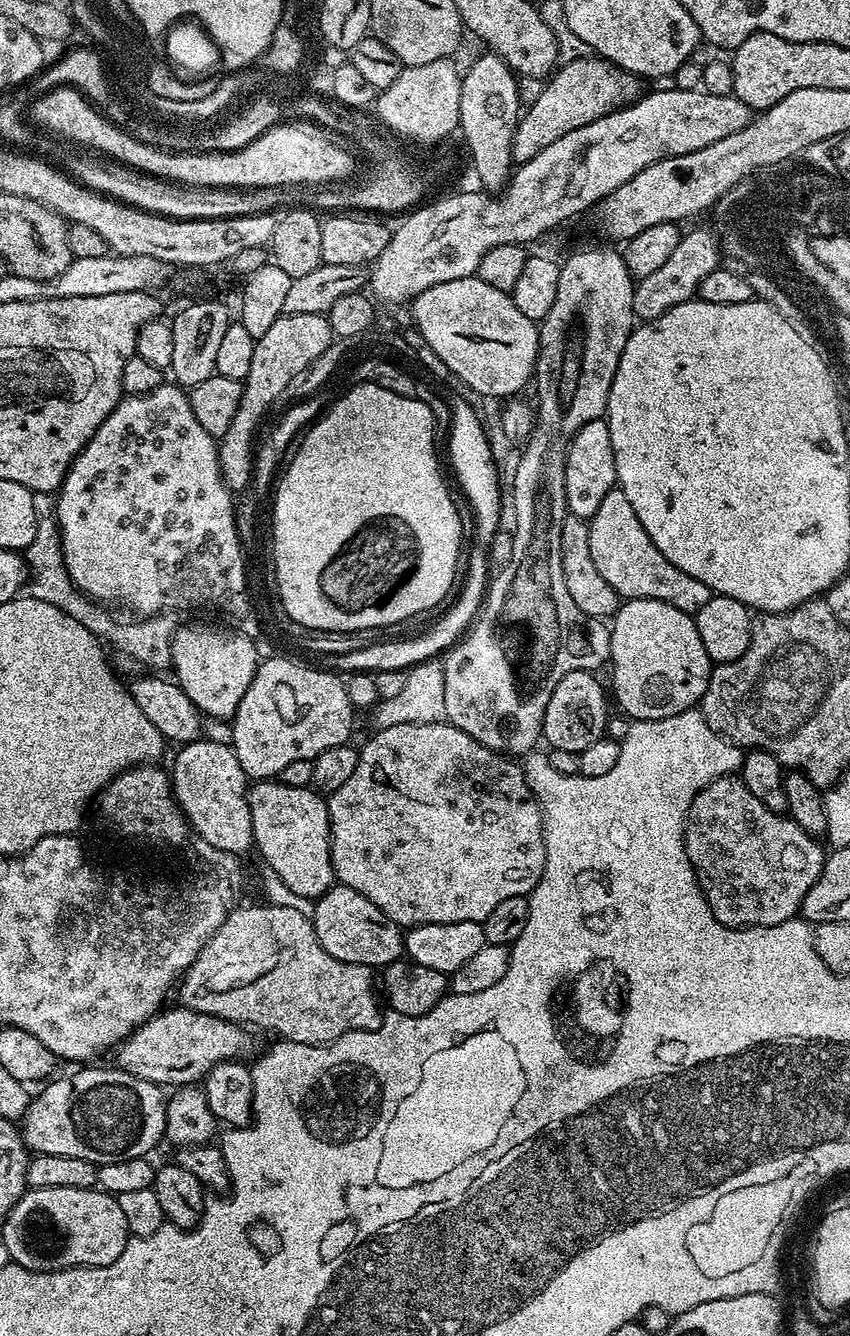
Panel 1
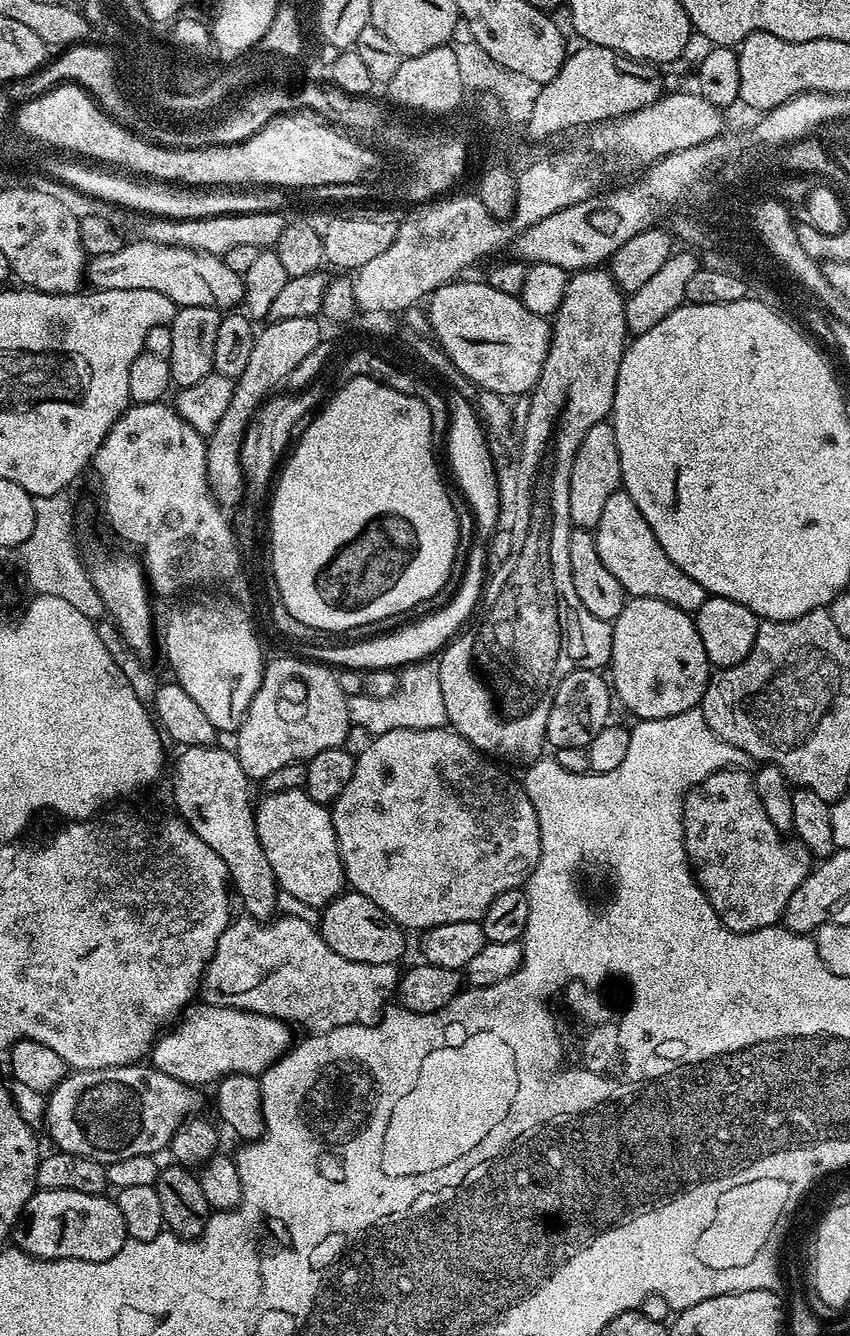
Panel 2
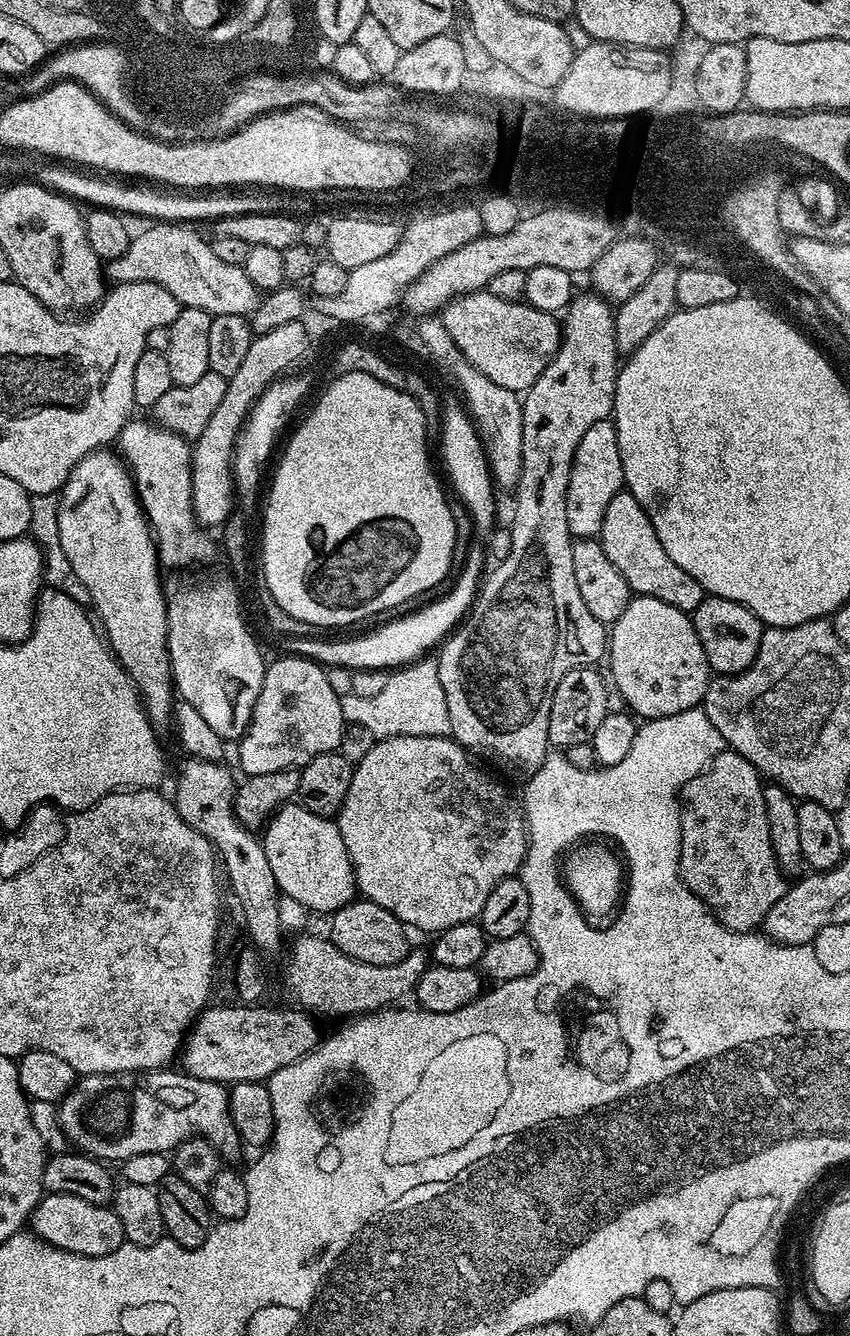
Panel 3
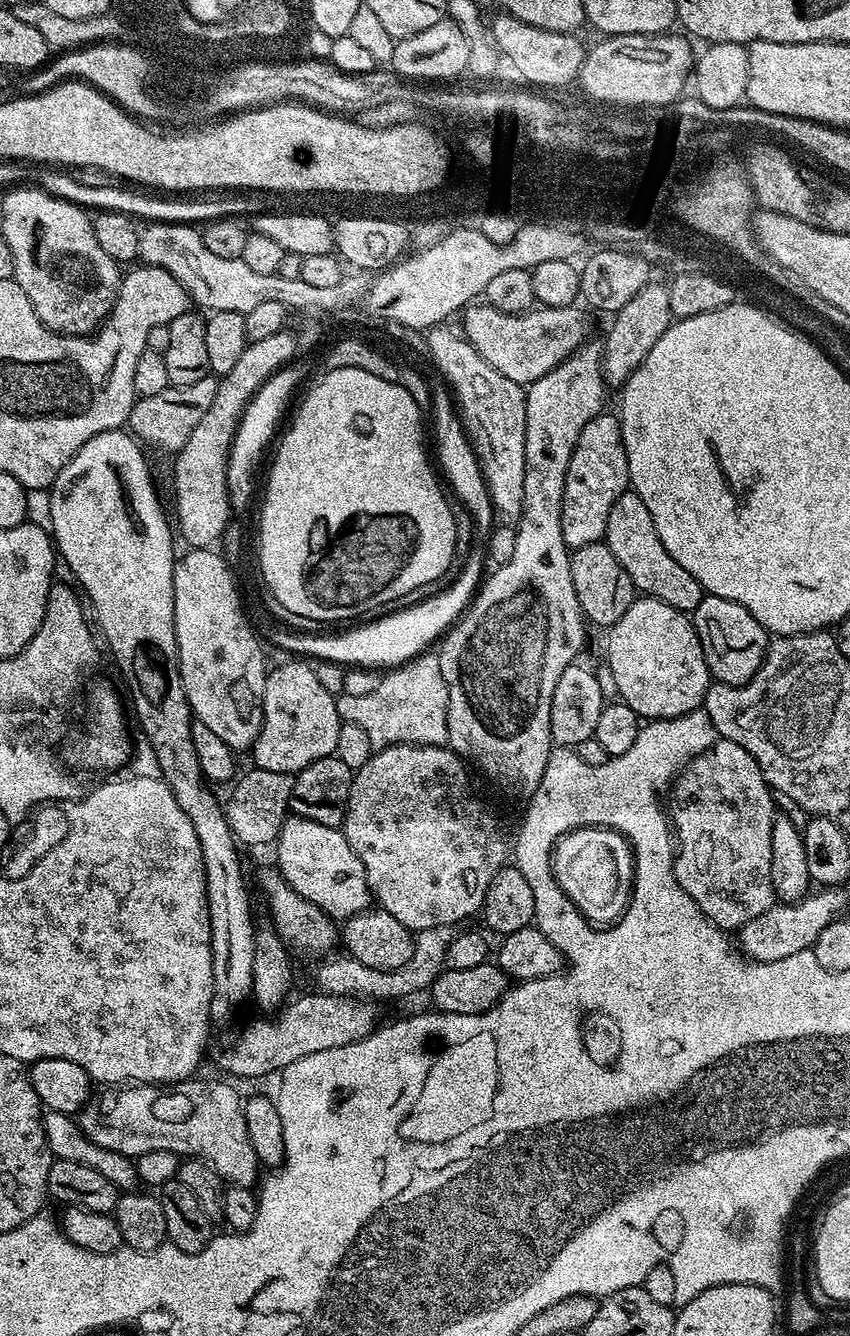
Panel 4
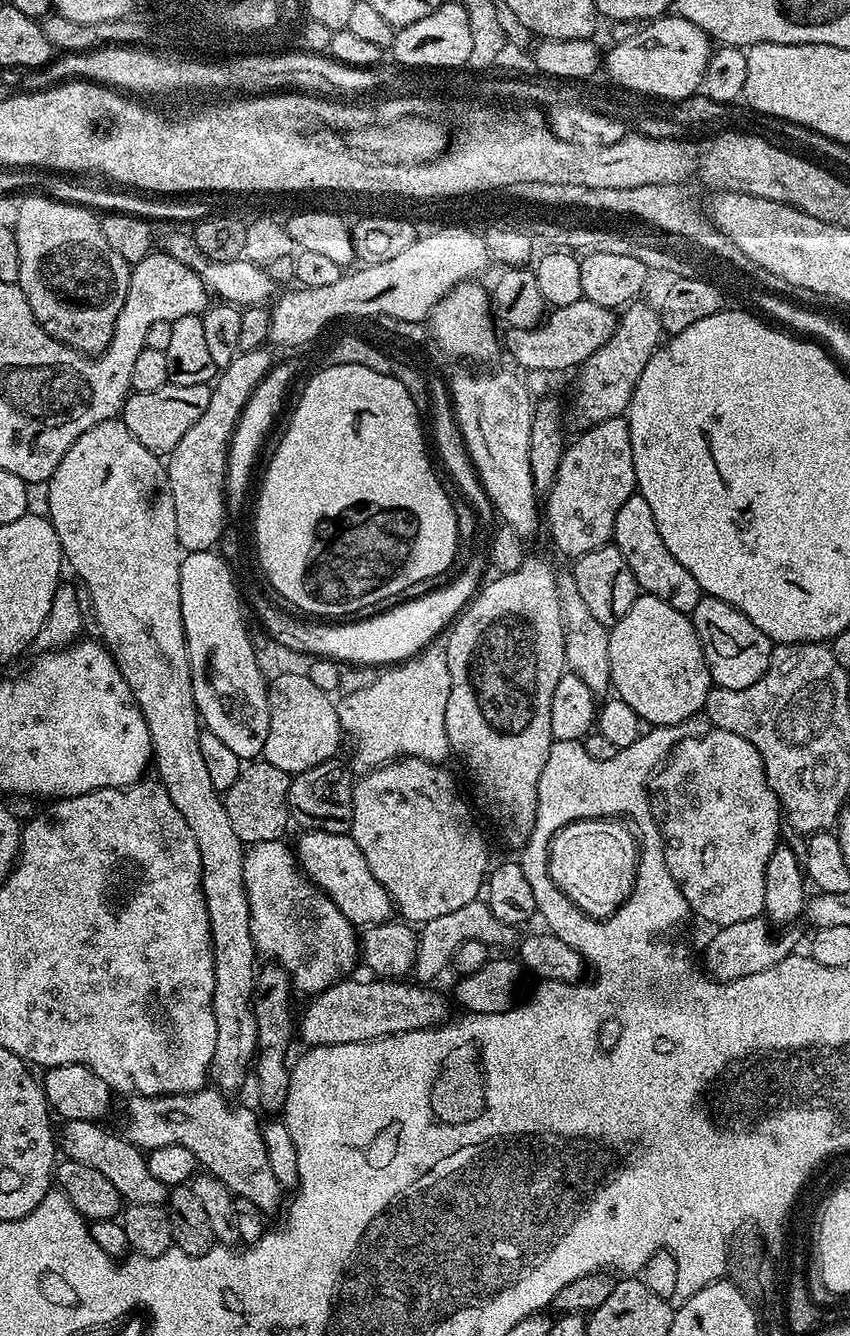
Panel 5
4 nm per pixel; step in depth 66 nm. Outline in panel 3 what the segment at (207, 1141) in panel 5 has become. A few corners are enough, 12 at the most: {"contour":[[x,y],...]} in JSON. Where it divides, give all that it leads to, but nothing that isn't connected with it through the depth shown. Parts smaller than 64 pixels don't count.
{"contour":[[180,1070],[81,1075],[59,1101],[83,1155],[191,1136],[232,1162],[229,1089]]}

